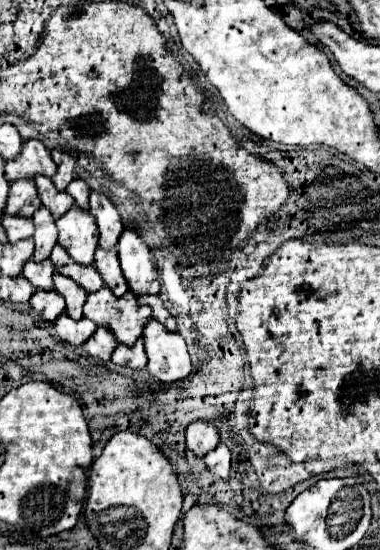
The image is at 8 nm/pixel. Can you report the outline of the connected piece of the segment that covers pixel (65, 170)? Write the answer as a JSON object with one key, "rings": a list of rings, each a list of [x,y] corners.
{"rings":[[[52,149],[52,159],[54,163],[58,163],[58,173],[52,177],[52,181],[58,191],[64,191],[68,183],[74,179],[74,159],[70,153],[60,149]]]}

